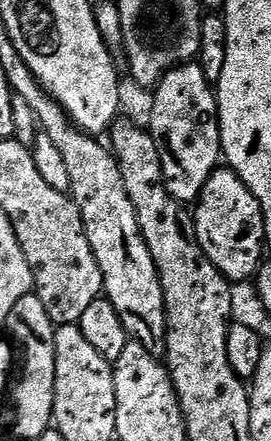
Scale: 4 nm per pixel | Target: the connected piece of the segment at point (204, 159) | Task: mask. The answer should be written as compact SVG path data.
M198 63L179 65L166 73L153 90L155 106L148 129L158 142L162 170L169 193L185 205L197 202L209 177L222 159L215 86Z

